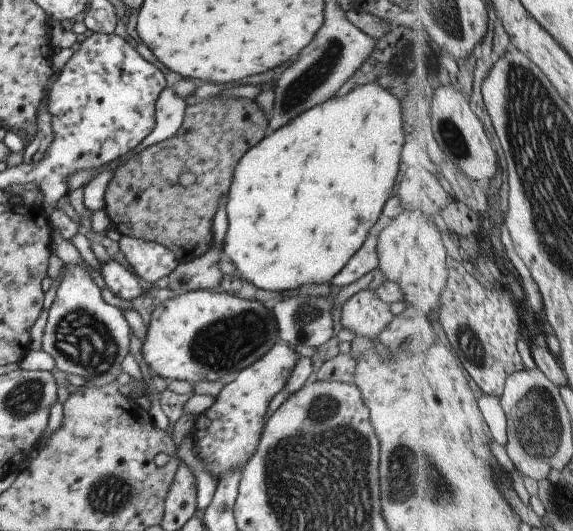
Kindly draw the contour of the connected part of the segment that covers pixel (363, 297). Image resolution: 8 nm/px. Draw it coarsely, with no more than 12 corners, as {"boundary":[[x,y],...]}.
{"boundary":[[360,290],[341,307],[342,328],[374,337],[396,309],[372,290]]}

